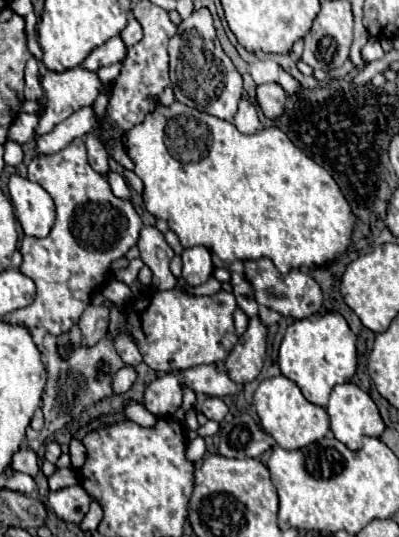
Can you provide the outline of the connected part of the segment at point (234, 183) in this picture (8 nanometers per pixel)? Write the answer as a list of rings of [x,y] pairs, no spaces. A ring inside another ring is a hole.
[[[175,101],[171,107],[159,105],[155,115],[147,115],[139,127],[133,127],[129,135],[123,137],[123,145],[135,163],[135,173],[145,185],[143,201],[147,211],[167,221],[183,249],[197,245],[207,247],[215,267],[231,269],[237,261],[267,257],[275,263],[279,273],[287,275],[291,269],[313,269],[341,259],[351,245],[357,215],[341,187],[325,167],[295,147],[279,127],[243,135],[233,123]]]

